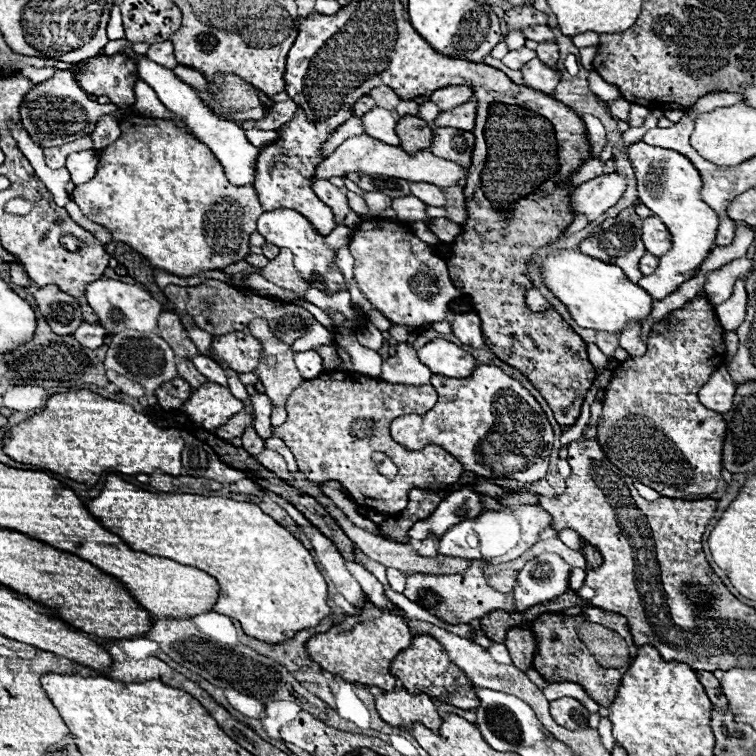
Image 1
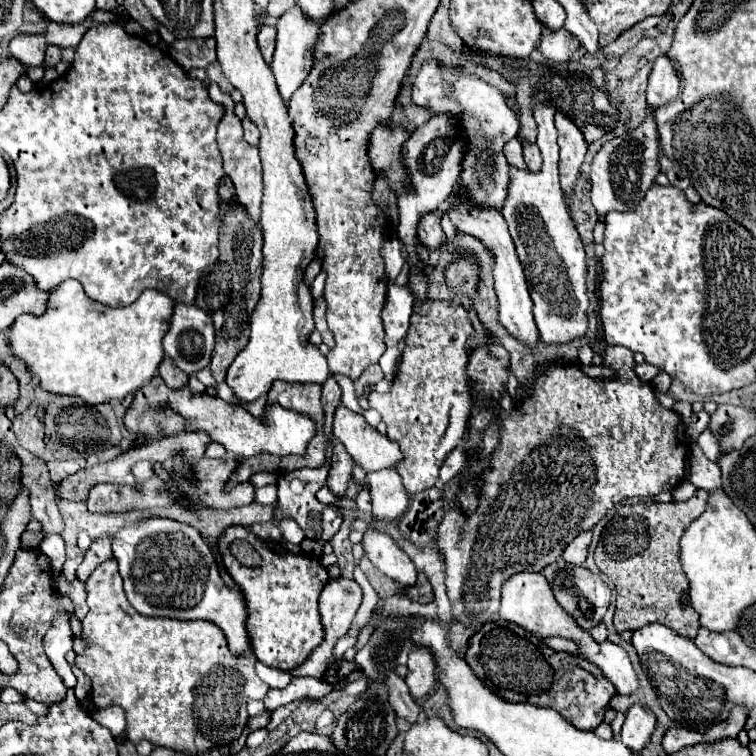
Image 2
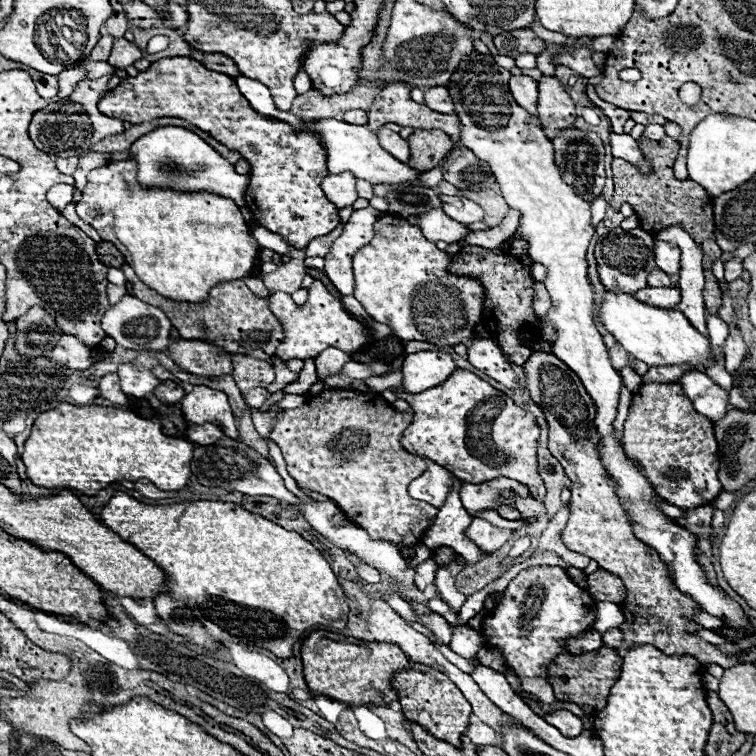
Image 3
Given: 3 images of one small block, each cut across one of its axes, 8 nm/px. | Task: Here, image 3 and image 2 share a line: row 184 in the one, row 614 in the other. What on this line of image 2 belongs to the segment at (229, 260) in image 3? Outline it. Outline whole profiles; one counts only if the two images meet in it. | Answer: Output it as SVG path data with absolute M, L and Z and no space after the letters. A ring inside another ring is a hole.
M110 558L106 562L102 562L100 566L94 568L94 572L90 574L90 578L86 580L86 600L88 600L88 614L86 618L82 620L82 640L86 642L84 644L84 650L76 656L76 666L88 674L92 678L92 702L98 706L98 708L104 708L104 706L110 706L110 704L122 704L122 708L126 710L126 720L128 720L128 728L126 728L126 738L132 740L132 742L138 742L142 738L150 740L154 746L164 746L164 748L172 748L172 750L178 750L178 752L188 752L188 754L196 754L200 752L202 748L212 748L212 746L230 746L234 738L240 738L244 726L246 726L246 720L248 720L248 712L246 712L246 704L248 700L258 700L258 698L264 698L266 692L270 690L256 674L254 670L254 664L256 664L256 656L252 652L244 654L242 658L232 654L230 648L228 648L228 642L226 642L226 636L222 630L218 630L218 626L214 622L208 622L208 620L174 620L174 618L160 618L160 616L140 616L128 602L126 594L124 594L124 588L122 588L122 576L118 572L118 562L116 558ZM200 704L206 704L206 708L210 710L208 712L208 720L204 722L200 718Z

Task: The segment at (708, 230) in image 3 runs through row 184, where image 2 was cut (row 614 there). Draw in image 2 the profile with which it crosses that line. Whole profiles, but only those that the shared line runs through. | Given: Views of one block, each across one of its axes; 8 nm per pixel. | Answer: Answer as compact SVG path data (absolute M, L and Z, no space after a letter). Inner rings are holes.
M696 490L696 494L686 502L622 506L610 518L600 536L594 558L598 568L616 584L618 596L614 626L618 632L638 630L646 624L658 622L686 638L694 638L694 634L698 634L700 616L688 600L682 602L684 592L688 592L688 578L682 572L678 558L678 542L680 534L706 508L706 498L706 490Z

